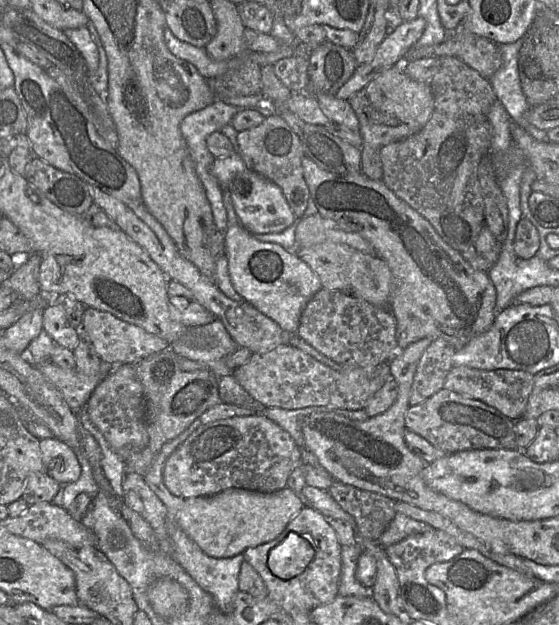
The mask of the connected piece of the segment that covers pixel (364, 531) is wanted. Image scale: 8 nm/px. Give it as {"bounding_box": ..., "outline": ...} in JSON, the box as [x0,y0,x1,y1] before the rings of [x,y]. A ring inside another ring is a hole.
{"bounding_box":[327,480,396,541],"outline":[[[336,480],[327,491],[351,515],[359,541],[379,541],[396,514],[395,501],[382,494],[361,490]]]}

